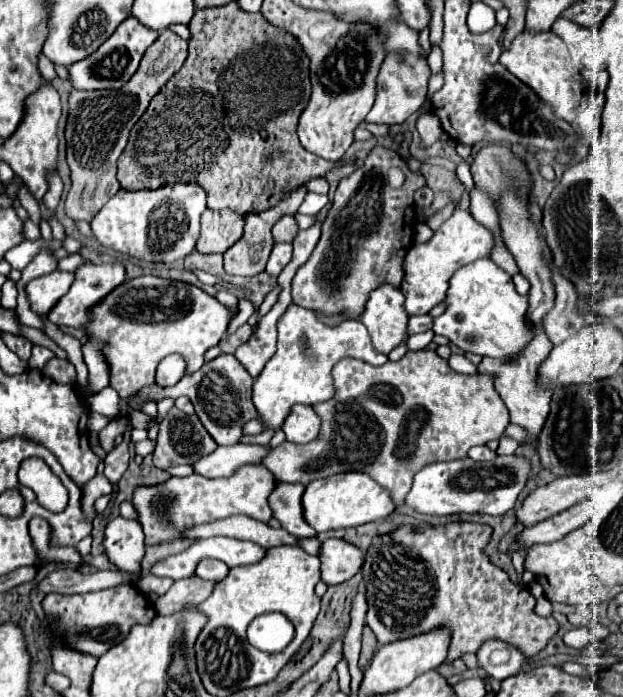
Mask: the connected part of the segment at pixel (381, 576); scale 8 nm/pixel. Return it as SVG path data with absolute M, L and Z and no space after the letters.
M457 521L417 529L399 527L399 531L375 535L365 553L361 573L369 605L365 623L377 635L377 643L385 645L397 639L413 637L417 633L435 629L439 625L447 625L451 627L451 647L447 661L453 661L463 653L475 653L479 645L491 637L505 639L511 647L517 647L527 657L537 655L547 645L547 641L557 633L557 621L553 617L535 615L533 611L535 597L527 589L521 589L519 585L511 583L507 573L489 561L485 547L491 541L491 533L493 529L489 525Z

